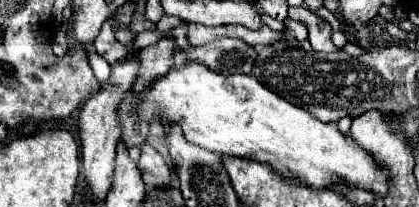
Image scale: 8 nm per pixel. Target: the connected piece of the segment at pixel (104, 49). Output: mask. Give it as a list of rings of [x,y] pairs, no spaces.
[[[106,23],[102,25],[98,37],[94,39],[94,47],[96,47],[96,53],[98,53],[102,59],[106,59],[110,65],[120,63],[120,61],[132,51],[130,47],[122,45],[120,41],[116,41],[112,27],[106,25]]]

